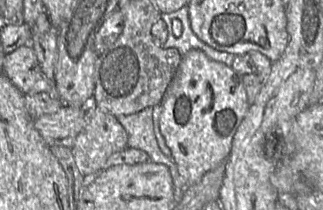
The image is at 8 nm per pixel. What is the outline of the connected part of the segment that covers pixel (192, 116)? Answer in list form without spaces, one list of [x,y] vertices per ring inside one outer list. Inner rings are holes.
[[[199,49],[191,50],[182,57],[176,74],[160,102],[162,109],[159,128],[171,151],[171,158],[187,186],[197,184],[206,173],[227,159],[236,130],[250,107],[242,76],[231,66],[210,59]]]

